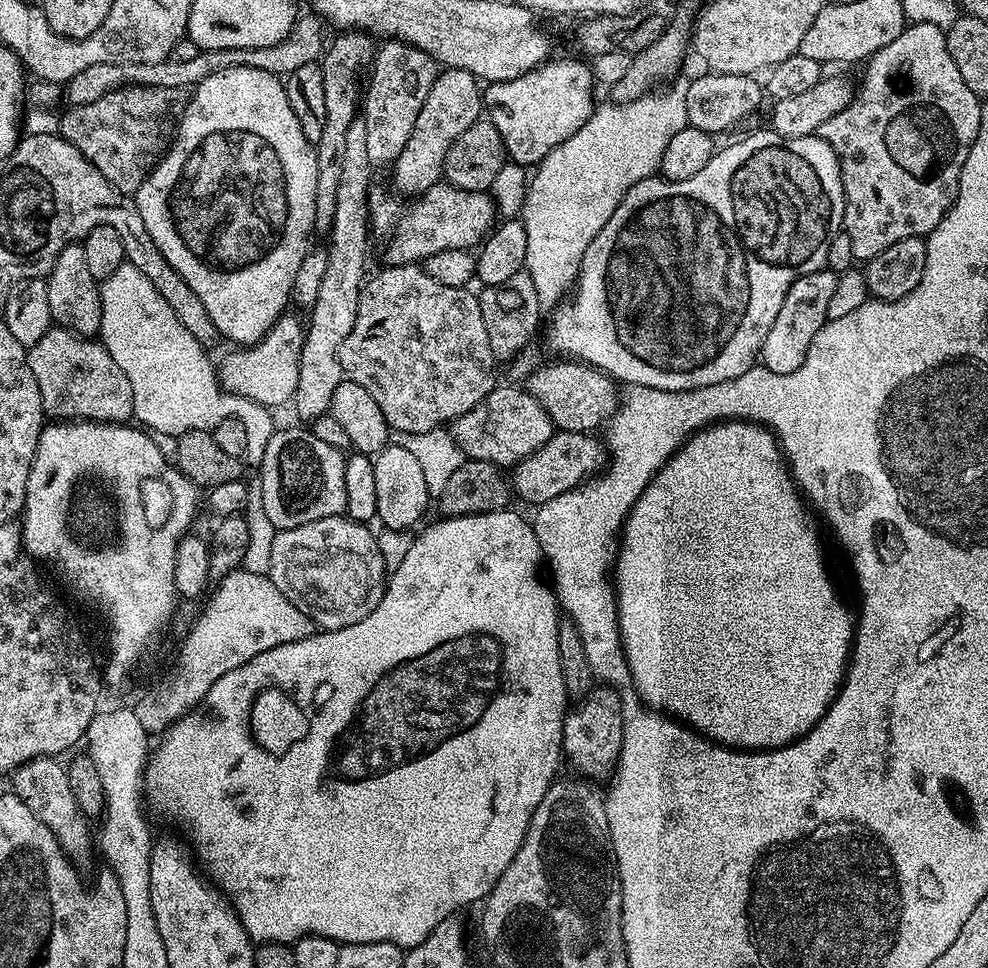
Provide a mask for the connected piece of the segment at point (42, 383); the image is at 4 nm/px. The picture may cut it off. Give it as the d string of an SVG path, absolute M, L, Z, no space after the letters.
M53 326L27 353L30 374L38 382L49 417L60 422L95 420L97 424L123 424L133 419L134 390L99 339Z

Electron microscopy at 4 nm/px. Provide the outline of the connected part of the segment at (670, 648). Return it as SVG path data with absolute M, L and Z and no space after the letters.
M722 420L715 424L701 428L681 446L678 451L656 471L656 477L642 490L638 502L630 510L630 514L624 519L624 526L618 541L618 551L616 553L616 563L614 565L614 608L619 618L620 637L622 646L627 656L629 675L632 677L636 692L647 707L665 713L685 724L689 728L697 731L709 740L715 740L718 744L723 744L729 748L737 750L767 750L770 748L782 748L786 744L791 744L793 740L800 739L816 723L827 714L829 706L836 699L836 694L844 682L848 670L848 661L852 655L852 642L854 639L854 616L848 613L848 608L844 605L842 597L836 593L836 588L832 585L832 576L828 573L828 564L824 561L824 552L820 549L820 528L816 525L817 517L810 511L805 497L802 495L797 483L792 479L792 473L784 459L783 451L773 433L762 424L754 424L750 420Z

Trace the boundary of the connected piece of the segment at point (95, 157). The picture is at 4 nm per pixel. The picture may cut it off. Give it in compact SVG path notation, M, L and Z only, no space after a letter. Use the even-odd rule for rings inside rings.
M141 84L119 88L110 94L102 94L102 98L97 98L94 102L86 102L86 106L69 107L69 112L60 116L59 135L75 146L96 167L98 174L102 174L102 178L110 182L110 186L114 186L119 192L134 194L159 164L175 137L178 117L182 112L180 96L179 91L170 88L151 88Z

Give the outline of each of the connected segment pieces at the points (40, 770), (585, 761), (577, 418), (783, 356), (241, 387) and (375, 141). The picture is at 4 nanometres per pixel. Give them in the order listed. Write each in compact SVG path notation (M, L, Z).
M40 756L36 760L28 760L21 768L17 768L11 773L11 791L16 793L26 806L58 838L62 850L73 861L81 862L88 856L88 851L93 851L94 836L88 833L89 817L80 812L78 802L74 802L74 794L70 791L70 778L68 777L67 767L63 763L59 764L59 759L51 756Z
M607 686L597 687L579 701L580 708L571 709L564 718L564 747L562 756L572 763L573 773L588 772L587 779L600 782L604 772L611 773L620 762L622 721L620 719L620 694Z
M561 360L536 369L528 378L526 390L539 402L561 432L592 432L611 419L619 407L620 392L614 378L592 365L577 360Z
M821 270L799 276L792 283L782 302L782 310L778 310L778 318L774 318L774 326L770 326L770 334L766 334L764 344L760 347L759 359L763 367L774 370L774 374L794 374L794 370L806 362L814 334L818 334L818 330L822 330L822 326L829 321L827 311L837 277L835 272Z
M285 314L257 344L243 350L232 350L221 364L218 364L220 387L225 392L244 396L265 406L284 404L293 399L298 386L298 358L302 358L302 342L306 331L305 321Z
M391 38L381 44L384 45L381 48L379 45L372 57L368 89L362 92L362 119L366 126L366 151L370 154L370 162L373 166L391 166L398 154L402 154L410 130L414 130L422 102L426 102L426 94L430 94L430 86L434 86L436 81L438 65L433 56L418 50L413 44Z

